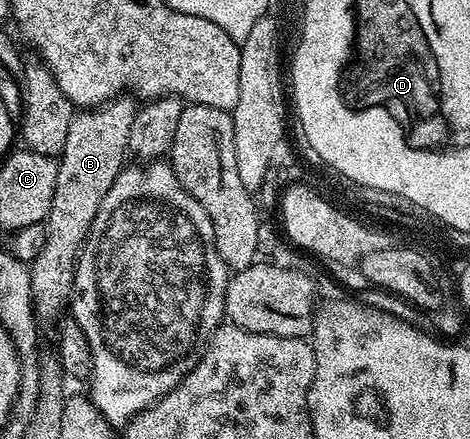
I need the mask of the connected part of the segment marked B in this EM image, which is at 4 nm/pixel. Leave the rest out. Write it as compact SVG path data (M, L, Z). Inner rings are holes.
M118 97L100 107L78 110L73 116L57 165L55 197L51 201L49 217L44 222L47 241L39 252L39 257L35 257L29 267L33 312L38 320L60 320L70 306L73 297L73 270L77 268L77 257L81 253L81 246L85 244L85 238L89 236L95 213L99 213L99 205L103 205L103 197L107 197L107 189L111 189L115 177L119 177L119 173L126 166L125 157L130 154L128 138L138 108L132 98Z

